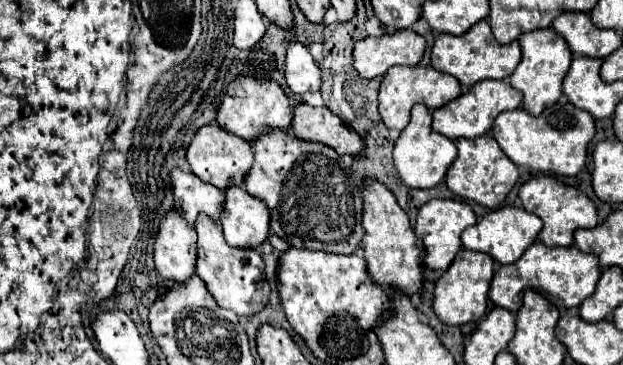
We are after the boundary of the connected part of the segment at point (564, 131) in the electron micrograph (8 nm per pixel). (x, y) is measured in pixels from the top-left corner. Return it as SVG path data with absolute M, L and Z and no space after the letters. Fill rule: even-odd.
M563 96L557 104L541 112L541 116L529 116L523 108L501 112L493 122L491 134L517 166L527 166L553 176L575 176L585 166L587 148L595 136L595 118L589 112L575 108Z

